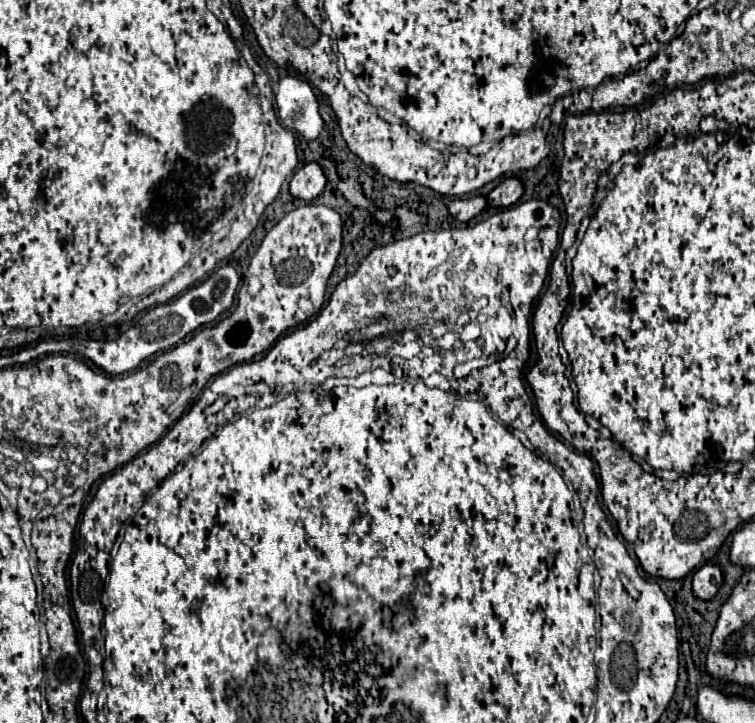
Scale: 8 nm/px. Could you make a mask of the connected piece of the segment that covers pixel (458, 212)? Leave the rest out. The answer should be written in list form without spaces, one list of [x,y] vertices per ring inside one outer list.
[[[470,196],[470,198],[456,198],[450,206],[448,206],[448,210],[450,210],[450,214],[456,218],[456,220],[460,220],[460,222],[468,222],[468,220],[472,220],[474,216],[478,216],[484,208],[486,208],[486,196]]]

